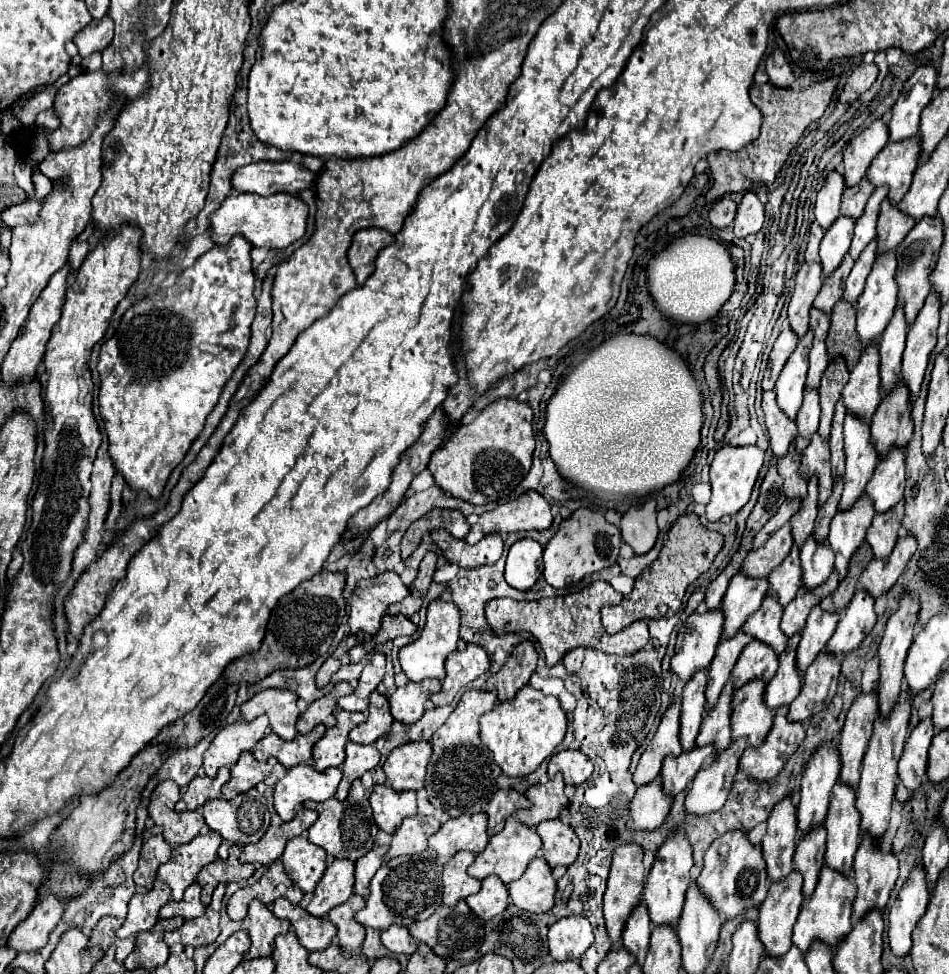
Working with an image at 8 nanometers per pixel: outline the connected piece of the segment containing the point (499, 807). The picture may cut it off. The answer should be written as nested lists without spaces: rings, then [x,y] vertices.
[[[514,789],[497,790],[489,802],[489,808],[487,808],[487,816],[489,816],[487,834],[493,836],[493,834],[501,832],[505,826],[505,820],[509,816],[513,816],[519,809],[530,807],[531,803],[524,794]]]

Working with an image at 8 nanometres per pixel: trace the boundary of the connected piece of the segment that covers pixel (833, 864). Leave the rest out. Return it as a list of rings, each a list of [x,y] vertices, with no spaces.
[[[837,782],[833,788],[825,830],[827,830],[825,866],[849,876],[853,870],[855,852],[861,844],[861,834],[859,812],[855,808],[855,790],[843,786],[841,782]]]

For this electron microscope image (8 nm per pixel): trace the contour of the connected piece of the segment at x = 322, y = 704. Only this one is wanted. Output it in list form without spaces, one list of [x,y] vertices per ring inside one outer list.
[[[331,692],[315,702],[309,704],[309,708],[299,716],[297,720],[297,730],[299,734],[307,734],[311,732],[317,724],[325,724],[325,726],[333,726],[335,718],[333,718],[333,710],[337,704],[337,694]]]

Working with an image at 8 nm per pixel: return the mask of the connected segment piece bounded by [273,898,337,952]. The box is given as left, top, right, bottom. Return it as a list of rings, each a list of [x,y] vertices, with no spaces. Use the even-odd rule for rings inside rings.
[[[287,898],[275,900],[273,914],[291,922],[293,932],[309,952],[323,950],[337,934],[337,928],[329,918],[315,918],[305,908],[291,904]]]

